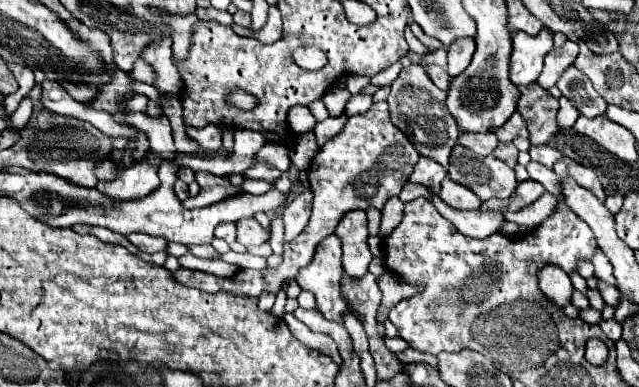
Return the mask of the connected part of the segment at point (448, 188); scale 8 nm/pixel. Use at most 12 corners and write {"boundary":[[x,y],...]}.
{"boundary":[[443,179],[439,197],[455,209],[479,209],[467,187]]}

